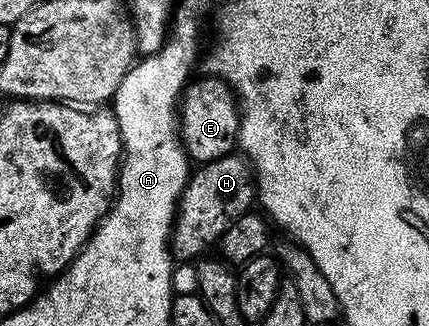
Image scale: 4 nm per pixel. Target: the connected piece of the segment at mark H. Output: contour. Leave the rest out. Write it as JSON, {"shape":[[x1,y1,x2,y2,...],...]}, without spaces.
{"shape":[[233,153,218,161,199,164,189,174,184,192,176,204,176,218,172,220,170,250,173,260,189,259,195,261,205,253,211,252,219,244,222,233,238,221,238,217,253,210,257,198,254,172,247,160]]}

